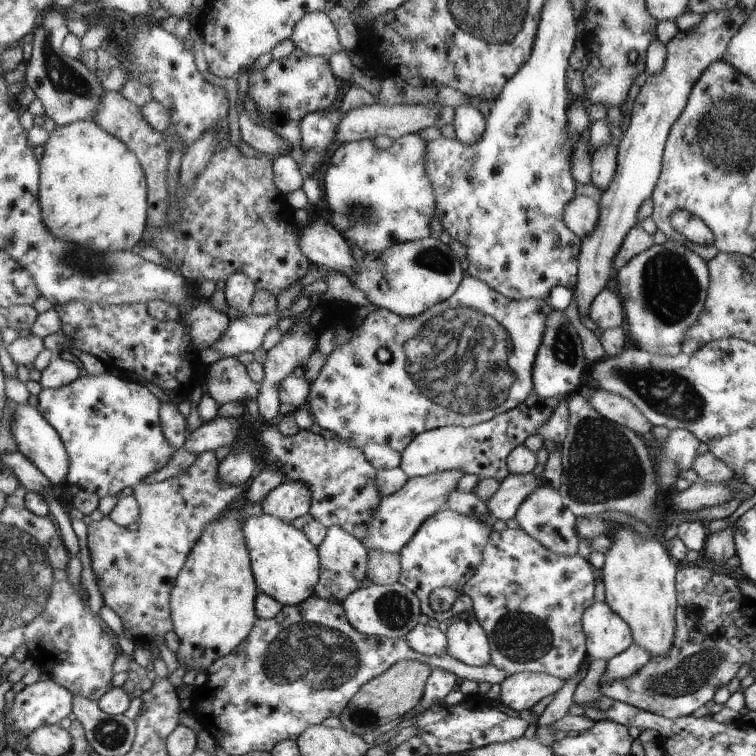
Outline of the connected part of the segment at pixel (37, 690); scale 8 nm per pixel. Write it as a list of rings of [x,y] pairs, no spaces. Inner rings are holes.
[[[52,679],[26,685],[16,693],[8,716],[12,719],[12,731],[22,732],[28,739],[29,734],[39,726],[54,725],[74,707],[74,696]]]

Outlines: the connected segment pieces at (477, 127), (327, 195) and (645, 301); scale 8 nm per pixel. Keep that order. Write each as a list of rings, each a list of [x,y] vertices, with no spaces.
[[[462,105],[455,108],[453,126],[457,139],[471,147],[483,138],[486,130],[486,119],[479,110],[471,105]]]
[[[408,133],[397,138],[386,150],[377,149],[372,139],[348,141],[332,148],[326,169],[323,170],[324,174],[320,176],[323,197],[330,210],[328,222],[343,233],[351,248],[359,246],[369,255],[383,253],[396,243],[430,237],[430,222],[435,217],[437,200],[425,169],[425,151],[428,144],[419,133]]]
[[[666,241],[633,256],[617,273],[618,290],[624,299],[633,346],[651,353],[675,355],[682,335],[695,324],[709,289],[707,261],[683,242]]]

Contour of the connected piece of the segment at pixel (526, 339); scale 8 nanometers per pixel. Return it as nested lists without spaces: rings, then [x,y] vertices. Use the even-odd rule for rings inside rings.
[[[469,276],[463,280],[461,286],[450,299],[435,304],[434,307],[430,307],[421,315],[403,317],[383,308],[371,311],[354,331],[354,334],[344,344],[335,347],[329,354],[320,374],[317,374],[317,377],[309,384],[306,406],[314,415],[314,420],[318,422],[320,428],[334,432],[340,440],[356,440],[359,448],[363,448],[368,443],[386,445],[399,453],[406,450],[414,442],[415,436],[424,431],[450,425],[470,427],[483,423],[501,412],[518,407],[534,390],[532,371],[534,370],[535,358],[539,352],[540,343],[543,342],[545,320],[552,309],[546,299],[509,299],[490,288],[485,282]]]

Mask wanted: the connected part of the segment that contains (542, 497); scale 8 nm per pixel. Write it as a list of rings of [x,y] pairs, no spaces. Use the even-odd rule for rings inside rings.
[[[544,485],[536,487],[518,506],[515,518],[524,532],[552,552],[565,557],[578,555],[579,537],[575,531],[578,516],[563,503],[558,490]]]

